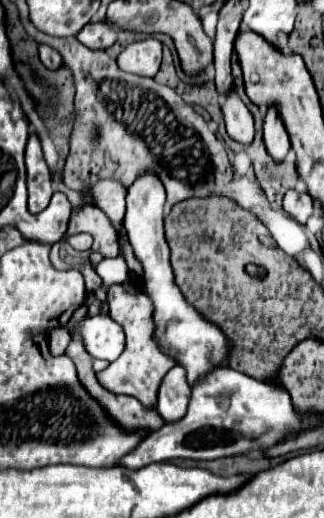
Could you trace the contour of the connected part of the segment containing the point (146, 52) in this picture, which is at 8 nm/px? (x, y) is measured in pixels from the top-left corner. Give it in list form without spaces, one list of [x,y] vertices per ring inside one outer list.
[[[153,37],[135,41],[121,51],[121,55],[117,57],[117,65],[133,75],[155,77],[161,67],[161,49],[163,45]]]

